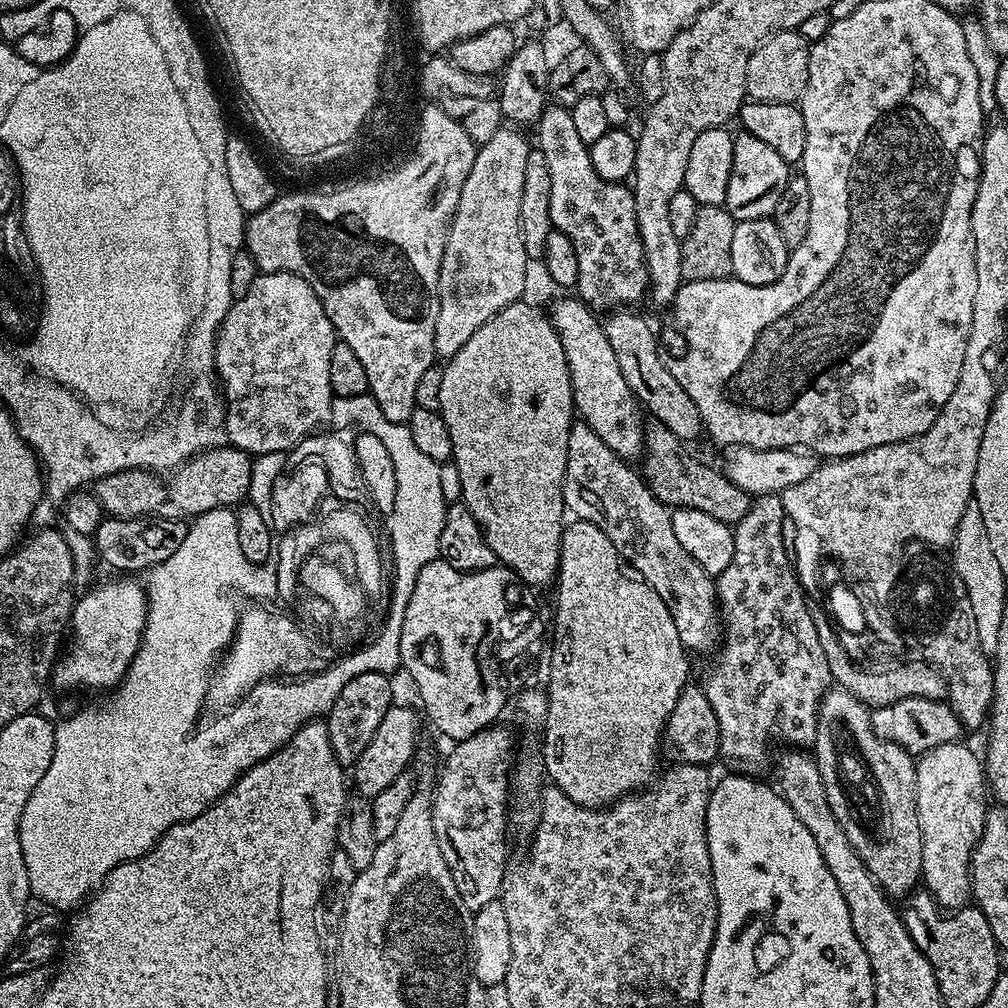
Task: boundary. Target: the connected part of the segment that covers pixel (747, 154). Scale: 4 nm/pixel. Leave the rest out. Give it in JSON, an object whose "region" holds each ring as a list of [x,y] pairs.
{"region":[[[741,131],[734,139],[734,162],[723,206],[734,220],[767,220],[773,215],[788,185],[790,165],[766,142]]]}

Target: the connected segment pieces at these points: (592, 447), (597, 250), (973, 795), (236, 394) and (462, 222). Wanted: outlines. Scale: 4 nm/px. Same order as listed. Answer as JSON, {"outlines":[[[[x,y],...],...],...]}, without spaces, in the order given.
{"outlines":[[[[583,422],[573,423],[568,443],[568,461],[564,475],[564,506],[575,519],[589,520],[592,524],[599,524],[605,534],[614,542],[620,555],[634,569],[635,575],[646,581],[652,589],[666,602],[670,614],[674,618],[674,626],[678,626],[678,638],[682,638],[685,649],[696,652],[708,652],[717,647],[722,636],[722,617],[718,611],[716,599],[716,581],[678,542],[672,525],[672,512],[661,504],[648,488],[648,482],[639,471],[632,469],[633,465],[622,460],[590,430],[590,426]]],[[[549,103],[534,131],[535,147],[542,150],[549,167],[552,227],[566,234],[578,253],[575,295],[593,310],[636,306],[643,296],[645,299],[649,287],[631,187],[624,182],[603,180],[596,174],[589,145],[579,137],[571,111],[565,105]]],[[[964,742],[934,746],[916,760],[916,809],[922,830],[920,874],[923,887],[945,910],[963,908],[972,900],[972,852],[989,807],[986,769],[981,757],[976,757]]],[[[260,272],[257,274],[250,284],[250,290],[242,298],[233,300],[230,310],[223,322],[220,323],[219,332],[216,334],[215,371],[219,387],[222,389],[223,399],[226,401],[224,430],[227,443],[231,447],[240,448],[253,457],[270,454],[271,451],[284,454],[295,449],[304,437],[315,433],[321,427],[319,424],[327,425],[333,400],[332,387],[330,386],[330,354],[334,354],[334,346],[337,342],[336,328],[330,322],[326,310],[322,310],[322,302],[318,298],[318,294],[314,294],[310,282],[289,272]]],[[[502,126],[490,142],[476,149],[474,166],[462,186],[458,206],[448,225],[438,278],[438,322],[434,326],[437,357],[451,358],[498,310],[525,295],[530,261],[522,246],[518,206],[530,140],[516,126]]]]}

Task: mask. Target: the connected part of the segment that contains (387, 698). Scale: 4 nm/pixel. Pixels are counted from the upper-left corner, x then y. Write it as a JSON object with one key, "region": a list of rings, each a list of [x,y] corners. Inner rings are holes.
{"region":[[[383,672],[358,674],[358,678],[346,682],[342,694],[332,699],[332,708],[326,714],[326,723],[330,746],[341,766],[355,765],[356,760],[362,758],[362,750],[370,746],[370,738],[374,738],[382,718],[386,718],[386,710],[394,703],[392,684],[388,680],[391,679]]]}

